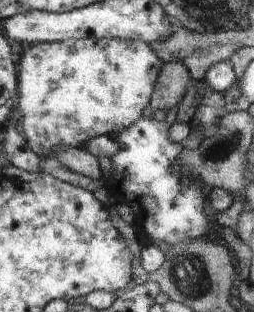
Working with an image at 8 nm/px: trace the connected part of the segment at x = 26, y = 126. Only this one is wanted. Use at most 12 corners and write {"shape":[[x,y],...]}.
{"shape":[[92,36],[17,52],[18,126],[41,159],[149,112],[164,64]]}

